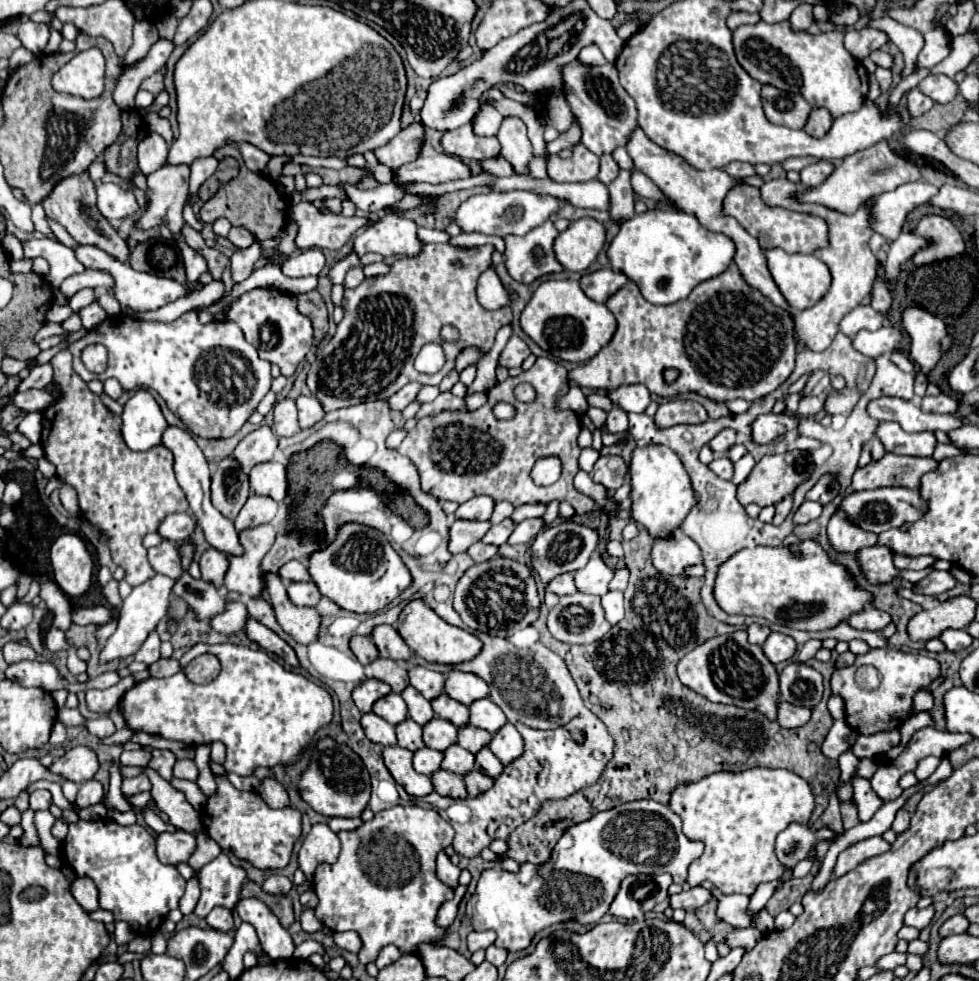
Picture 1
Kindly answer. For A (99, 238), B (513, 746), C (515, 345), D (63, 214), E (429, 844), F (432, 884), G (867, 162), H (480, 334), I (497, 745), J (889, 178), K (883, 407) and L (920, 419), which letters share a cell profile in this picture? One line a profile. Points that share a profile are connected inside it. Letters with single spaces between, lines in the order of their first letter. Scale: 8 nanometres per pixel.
A D
B I
C
E F
G J
H
K L

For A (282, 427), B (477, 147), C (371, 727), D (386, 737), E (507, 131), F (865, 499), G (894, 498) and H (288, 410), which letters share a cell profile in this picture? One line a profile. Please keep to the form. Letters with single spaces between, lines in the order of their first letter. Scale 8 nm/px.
A H
B
C D
E
F G

